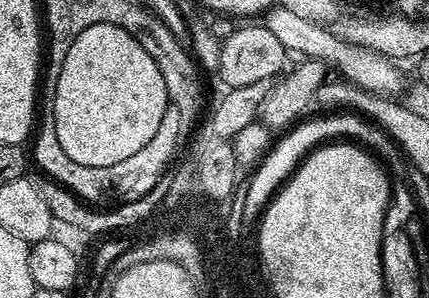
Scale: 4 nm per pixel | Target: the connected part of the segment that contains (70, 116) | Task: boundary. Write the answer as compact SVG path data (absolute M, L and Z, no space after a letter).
M94 22L85 28L85 32L77 36L77 40L73 40L73 44L65 52L65 64L61 64L61 76L57 76L55 85L55 100L50 103L49 109L55 117L57 140L61 140L61 148L65 148L65 156L69 156L69 160L77 160L77 164L85 164L89 168L109 168L109 164L129 160L129 156L141 152L141 148L145 148L145 144L153 140L153 132L157 132L157 127L161 125L161 116L165 116L168 105L165 80L161 76L161 68L153 64L153 56L149 56L149 52L145 52L145 48L141 48L138 40L125 28L112 22Z

